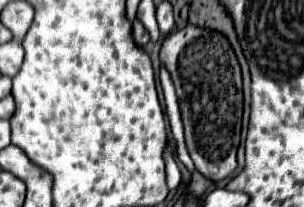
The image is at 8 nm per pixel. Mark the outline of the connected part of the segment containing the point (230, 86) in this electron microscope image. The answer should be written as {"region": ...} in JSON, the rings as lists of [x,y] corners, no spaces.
{"region":[[[188,25],[162,41],[160,61],[170,71],[176,87],[186,147],[194,167],[214,183],[228,179],[236,169],[242,123],[242,75],[234,51],[216,31]]]}

